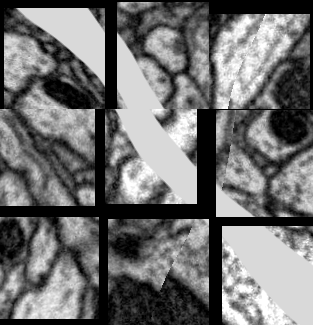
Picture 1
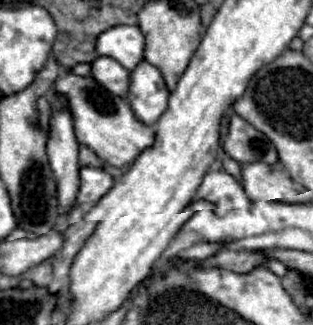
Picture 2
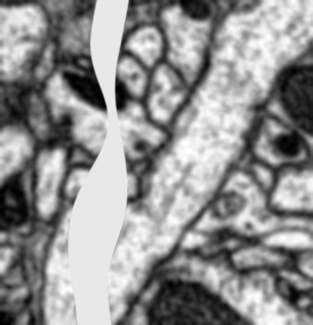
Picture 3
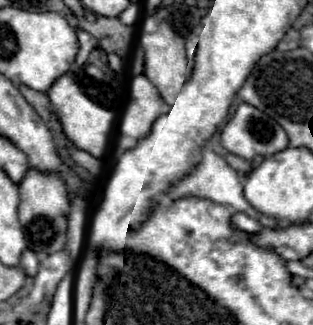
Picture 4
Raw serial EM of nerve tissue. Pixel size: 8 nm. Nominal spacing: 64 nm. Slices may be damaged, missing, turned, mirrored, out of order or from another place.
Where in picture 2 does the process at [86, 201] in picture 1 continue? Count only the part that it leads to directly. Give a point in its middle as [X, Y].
[95, 184]

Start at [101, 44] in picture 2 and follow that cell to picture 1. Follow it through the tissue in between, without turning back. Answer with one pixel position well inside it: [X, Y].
[167, 45]

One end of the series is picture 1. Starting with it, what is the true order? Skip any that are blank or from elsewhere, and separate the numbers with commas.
1, 4, 3, 2

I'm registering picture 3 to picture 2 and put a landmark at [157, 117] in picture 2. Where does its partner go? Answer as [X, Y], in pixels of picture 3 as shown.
[176, 114]

